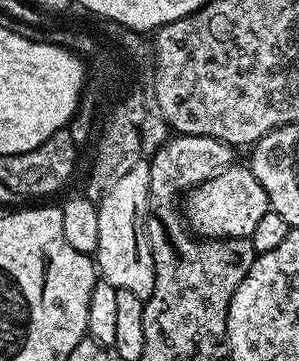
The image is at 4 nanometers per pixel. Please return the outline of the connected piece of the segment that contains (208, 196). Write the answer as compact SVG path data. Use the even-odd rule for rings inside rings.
M233 163L229 169L223 169L216 177L206 179L188 190L182 201L182 212L188 222L188 228L201 239L251 238L258 219L270 212L270 206L266 191L252 174L251 168L244 166L243 169L240 163Z

